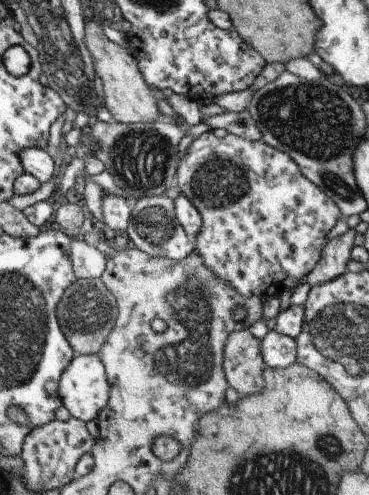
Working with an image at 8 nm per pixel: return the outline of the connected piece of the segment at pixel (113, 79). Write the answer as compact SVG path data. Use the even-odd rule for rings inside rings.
M88 18L85 20L84 31L86 47L94 59L94 71L102 79L104 105L110 111L113 121L121 124L132 124L135 122L148 123L161 119L162 113L160 113L158 101L156 101L150 87L146 85L136 58L127 48L113 43L106 37L102 31L102 20L102 18Z

